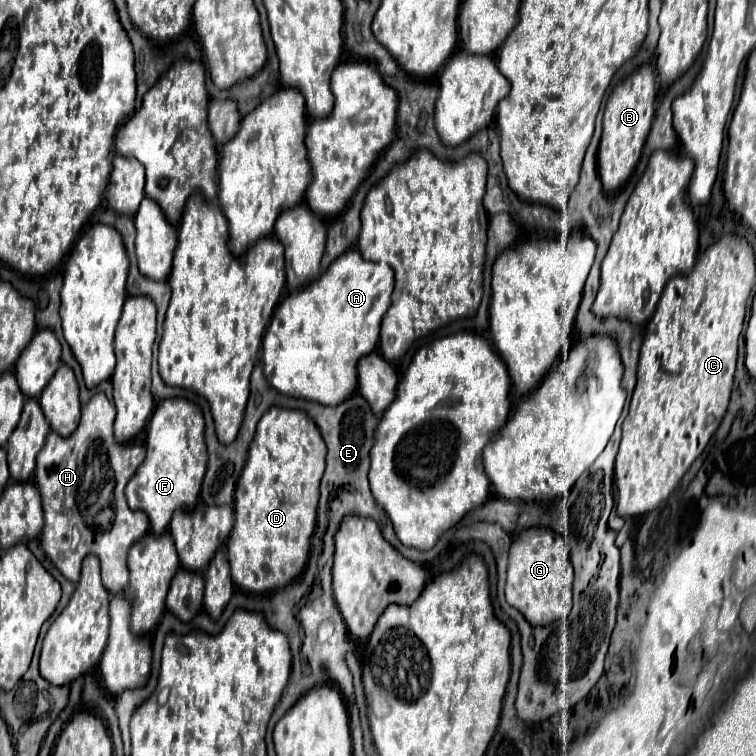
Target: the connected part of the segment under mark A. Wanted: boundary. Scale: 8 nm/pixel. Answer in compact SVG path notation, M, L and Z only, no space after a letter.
M352 249L338 257L314 283L280 301L262 341L262 367L272 387L284 395L326 403L330 407L342 403L346 395L352 395L358 385L358 359L376 351L380 325L392 303L392 289L394 271L386 263L364 261L360 253Z

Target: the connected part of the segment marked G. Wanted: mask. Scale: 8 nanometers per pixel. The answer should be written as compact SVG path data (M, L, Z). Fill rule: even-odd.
M528 529L514 539L510 549L506 601L516 607L532 627L566 621L572 609L572 577L574 569L564 537L552 533L550 529Z

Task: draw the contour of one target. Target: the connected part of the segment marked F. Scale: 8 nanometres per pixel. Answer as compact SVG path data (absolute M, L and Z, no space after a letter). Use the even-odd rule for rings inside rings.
M164 399L156 405L146 433L146 459L126 487L128 507L144 511L150 521L150 531L162 535L174 511L190 511L200 495L200 485L206 473L206 443L204 419L200 409L186 399Z

